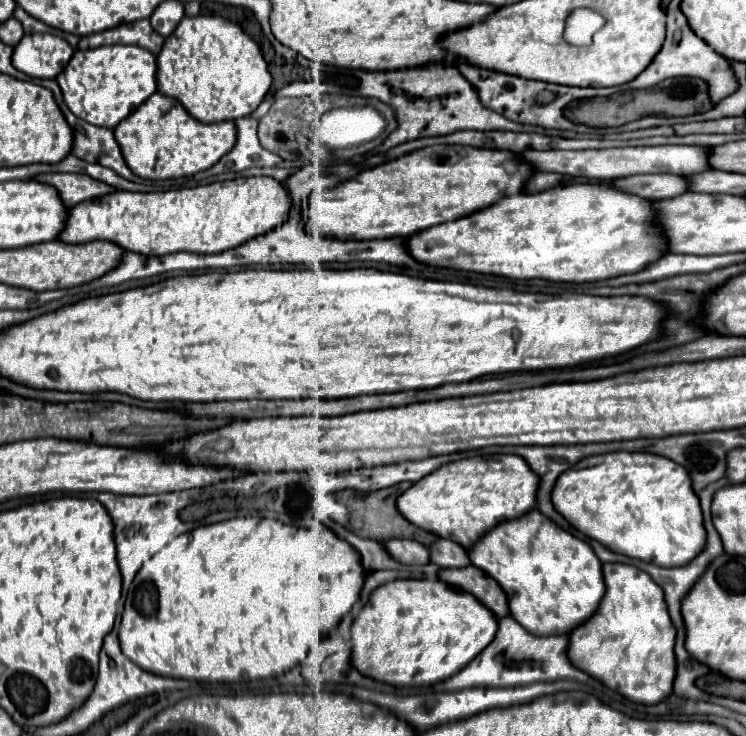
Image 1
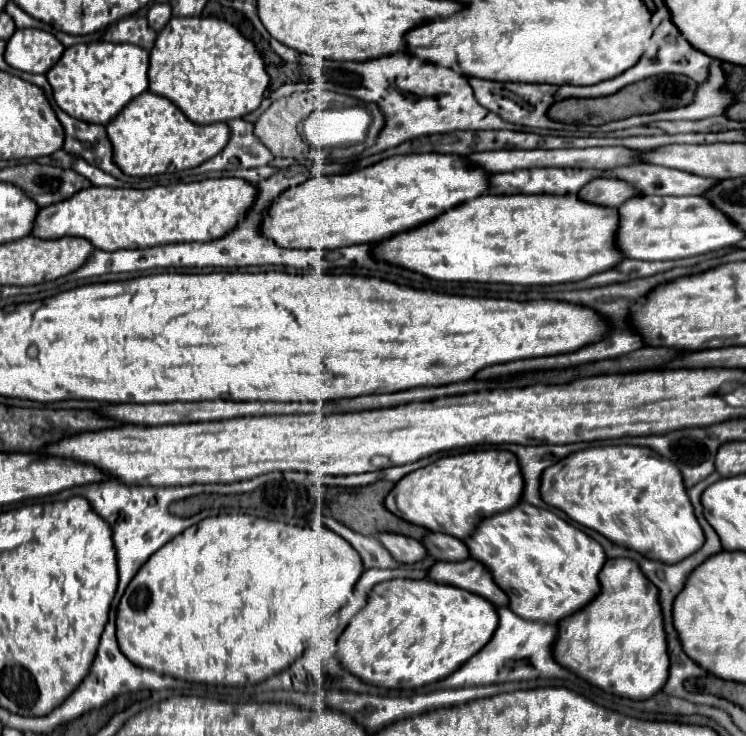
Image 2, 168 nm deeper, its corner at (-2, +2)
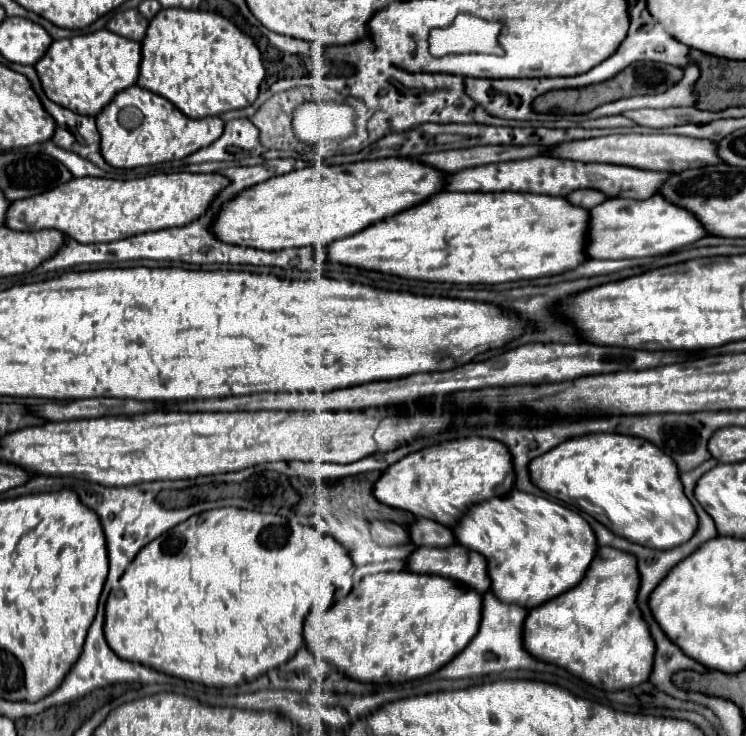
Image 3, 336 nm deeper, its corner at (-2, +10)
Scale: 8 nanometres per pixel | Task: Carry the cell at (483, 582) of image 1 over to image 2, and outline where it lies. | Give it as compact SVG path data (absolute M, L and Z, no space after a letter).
M466 558L460 562L436 562L428 570L428 578L440 584L450 584L480 594L482 598L488 598L488 602L492 602L496 608L508 604L504 592L494 584L490 570L474 558Z

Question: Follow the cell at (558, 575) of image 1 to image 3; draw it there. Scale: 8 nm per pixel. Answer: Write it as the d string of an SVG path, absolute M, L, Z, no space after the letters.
M520 490L472 506L454 534L458 544L486 556L492 592L502 602L520 604L528 610L572 590L584 578L584 570L598 550L590 524L578 512Z

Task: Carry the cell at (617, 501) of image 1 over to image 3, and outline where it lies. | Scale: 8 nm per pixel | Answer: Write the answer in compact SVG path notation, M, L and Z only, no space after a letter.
M586 434L530 462L532 482L556 500L590 514L616 536L670 550L692 538L698 516L684 494L678 466L658 446L624 434Z

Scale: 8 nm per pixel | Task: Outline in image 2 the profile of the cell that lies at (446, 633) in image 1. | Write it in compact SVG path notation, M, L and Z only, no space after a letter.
M388 580L376 584L370 590L366 606L358 610L348 622L338 638L336 658L350 674L366 684L412 690L456 672L472 654L488 644L496 626L496 608L478 594L468 594L468 590L460 590L448 584L436 584L432 580Z

